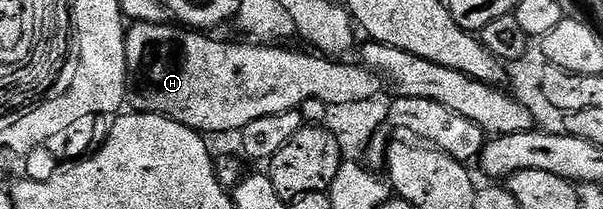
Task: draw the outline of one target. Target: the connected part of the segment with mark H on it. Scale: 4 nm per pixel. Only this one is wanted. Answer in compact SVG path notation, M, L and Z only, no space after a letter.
M134 22L125 31L125 59L129 73L131 94L137 97L138 111L162 114L202 136L239 132L251 120L275 116L279 112L299 110L303 100L318 99L327 107L333 104L350 104L378 97L383 82L377 71L364 64L352 66L349 62L333 62L332 57L316 53L300 54L297 50L284 50L281 44L254 44L245 42L220 42L208 38L208 33L186 28L181 24L163 22Z

